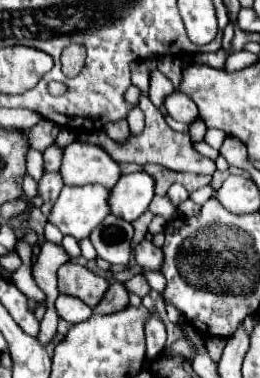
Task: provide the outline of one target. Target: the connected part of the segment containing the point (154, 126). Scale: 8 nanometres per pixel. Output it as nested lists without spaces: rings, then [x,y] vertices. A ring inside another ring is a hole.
[[[132,62],[130,64],[130,72],[132,72],[132,84],[138,86],[142,90],[142,96],[140,96],[140,102],[138,102],[138,108],[144,110],[144,116],[146,116],[146,126],[144,130],[138,134],[138,136],[130,136],[128,144],[116,144],[112,142],[104,132],[92,132],[92,134],[82,134],[78,136],[80,142],[86,142],[86,144],[94,144],[94,146],[100,146],[102,150],[106,150],[116,162],[136,162],[136,164],[160,164],[168,170],[174,170],[174,172],[198,172],[198,174],[214,174],[216,166],[210,158],[202,156],[196,152],[194,144],[190,142],[190,136],[188,134],[178,134],[174,130],[170,130],[170,126],[166,124],[162,112],[150,102],[148,98],[148,66],[144,62]],[[192,166],[198,166],[196,170],[192,170]]]

